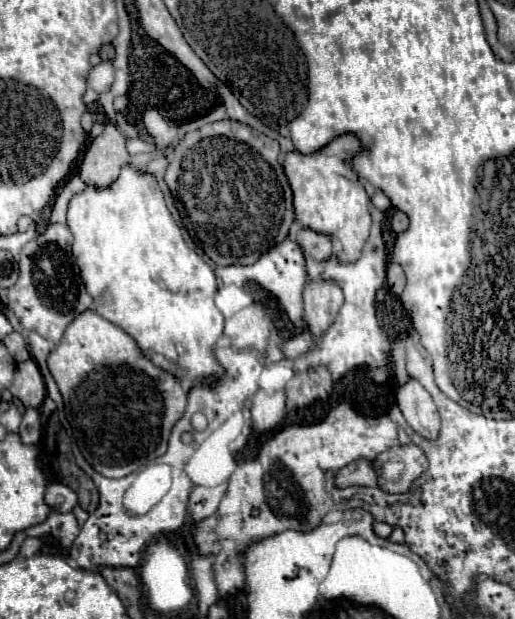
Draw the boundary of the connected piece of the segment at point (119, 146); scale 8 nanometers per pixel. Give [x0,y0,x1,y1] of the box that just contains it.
[79,123,129,187]

